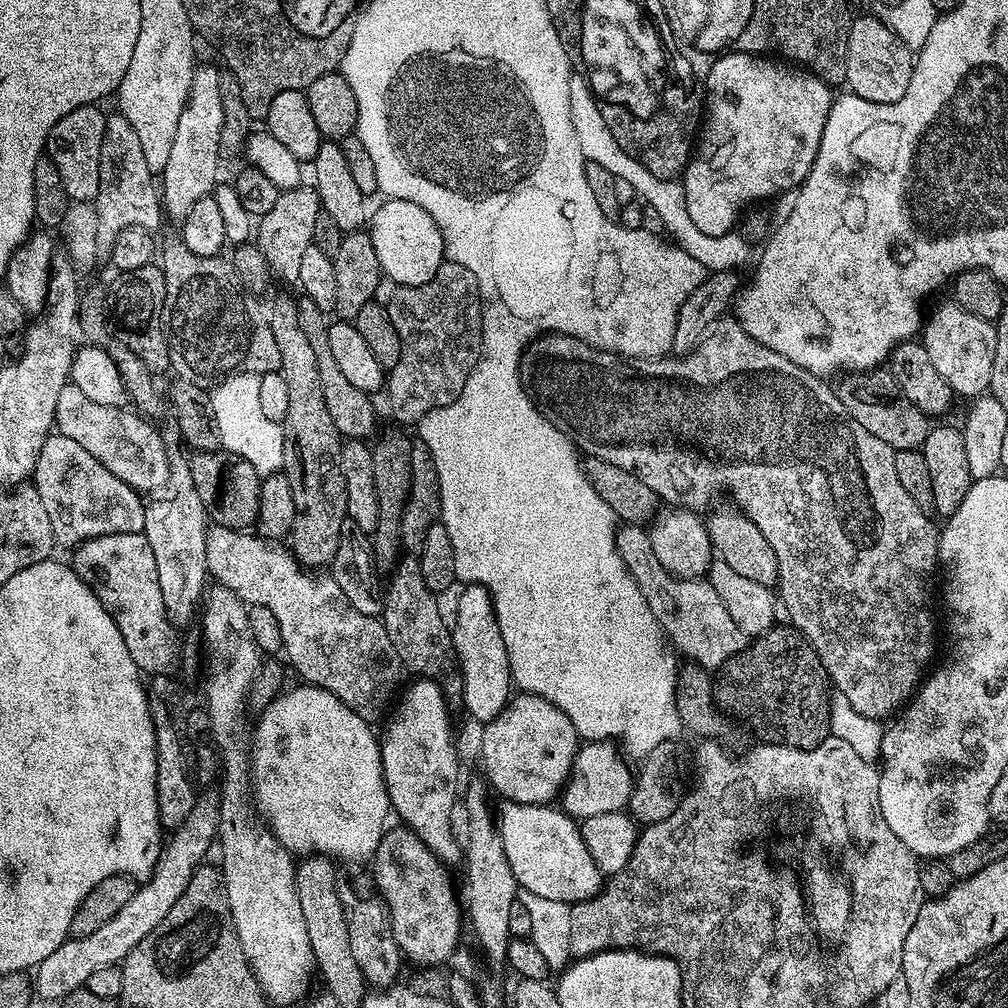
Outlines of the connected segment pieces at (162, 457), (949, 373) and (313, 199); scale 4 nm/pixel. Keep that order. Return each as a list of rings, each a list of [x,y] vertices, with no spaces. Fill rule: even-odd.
[[[65,383],[58,394],[56,407],[56,423],[59,435],[74,438],[82,450],[90,450],[110,474],[122,478],[138,493],[156,494],[168,483],[170,453],[164,446],[159,432],[147,419],[135,411],[127,412],[127,407],[103,405],[86,398],[75,384]],[[148,423],[148,424],[147,424]]]
[[[954,302],[940,304],[927,313],[922,324],[922,343],[929,362],[946,378],[957,397],[977,398],[989,391],[994,370],[996,326],[993,321],[983,320]]]
[[[301,186],[285,188],[281,191],[278,202],[270,209],[270,214],[259,217],[258,227],[254,232],[254,243],[262,250],[268,263],[268,271],[280,280],[298,281],[298,269],[302,267],[302,254],[314,242],[316,219],[321,219],[320,196],[315,187]]]

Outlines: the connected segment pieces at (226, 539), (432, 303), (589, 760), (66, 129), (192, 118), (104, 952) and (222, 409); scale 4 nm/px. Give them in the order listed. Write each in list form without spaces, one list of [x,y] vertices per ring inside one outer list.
[[[209,527],[208,574],[224,588],[234,590],[246,606],[266,606],[273,611],[281,627],[283,653],[301,681],[330,690],[359,717],[376,722],[389,709],[404,672],[383,621],[350,606],[350,598],[342,594],[342,586],[331,574],[320,574],[324,576],[315,580],[315,575],[282,545],[244,530]]]
[[[446,262],[422,286],[400,286],[395,291],[386,307],[395,314],[392,321],[402,342],[402,354],[387,373],[386,393],[393,418],[400,424],[415,425],[430,410],[446,406],[462,394],[466,378],[480,361],[484,314],[474,274],[455,262]]]
[[[589,741],[577,749],[571,774],[560,795],[561,809],[568,816],[581,820],[597,814],[621,812],[627,807],[634,774],[620,758],[618,748],[616,753],[616,748],[613,741]]]
[[[83,104],[78,110],[70,110],[54,122],[46,145],[47,159],[58,166],[62,186],[66,186],[69,201],[89,203],[98,194],[98,166],[102,158],[102,134],[106,130],[105,113],[99,112],[96,104]]]
[[[197,63],[192,70],[190,92],[186,98],[186,106],[178,118],[178,127],[174,134],[174,142],[170,145],[170,158],[162,173],[162,208],[173,222],[186,218],[186,214],[198,202],[198,198],[209,195],[217,187],[216,171],[222,165],[220,155],[220,135],[222,134],[222,94],[220,93],[221,69],[212,64]]]
[[[212,788],[197,797],[190,814],[179,827],[173,829],[154,872],[148,880],[137,887],[126,905],[122,906],[101,929],[94,930],[93,934],[88,934],[84,938],[69,937],[62,946],[58,946],[49,957],[37,965],[34,972],[34,990],[37,997],[62,1000],[74,990],[85,987],[94,970],[121,963],[134,946],[166,918],[166,914],[186,890],[196,869],[207,859],[205,856],[211,846],[213,849],[219,829],[220,795],[217,789]]]
[[[235,372],[225,383],[211,389],[214,422],[218,422],[220,448],[225,452],[238,454],[256,473],[265,478],[279,473],[284,466],[284,430],[279,423],[270,421],[262,414],[258,402],[260,376],[254,372]]]

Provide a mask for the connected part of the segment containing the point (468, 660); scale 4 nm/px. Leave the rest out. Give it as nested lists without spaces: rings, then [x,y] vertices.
[[[464,584],[461,589],[460,597],[456,600],[456,624],[454,620],[451,630],[458,671],[464,683],[462,703],[464,703],[465,710],[474,719],[480,720],[479,722],[487,722],[493,720],[508,705],[508,701],[513,695],[512,671],[506,654],[506,642],[502,642],[498,618],[492,605],[492,595],[480,584]]]

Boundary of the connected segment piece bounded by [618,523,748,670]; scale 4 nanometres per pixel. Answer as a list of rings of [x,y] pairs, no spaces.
[[[621,523],[618,528],[618,547],[626,570],[634,578],[638,590],[646,598],[651,613],[658,618],[669,641],[686,656],[691,663],[715,670],[736,653],[740,653],[748,643],[741,627],[738,626],[726,608],[726,602],[707,578],[682,580],[670,574],[654,556],[654,546],[650,546],[648,528]]]

